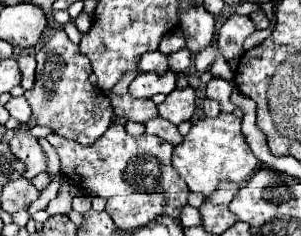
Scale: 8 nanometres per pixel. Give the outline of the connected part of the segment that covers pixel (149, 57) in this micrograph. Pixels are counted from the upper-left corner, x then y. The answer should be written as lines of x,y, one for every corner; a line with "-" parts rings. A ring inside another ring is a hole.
160,51
146,53
146,57
142,57
142,61
140,61
140,69
162,75
162,73
168,71
168,59
166,59
166,55
162,55

